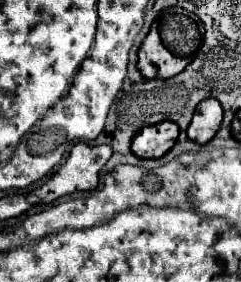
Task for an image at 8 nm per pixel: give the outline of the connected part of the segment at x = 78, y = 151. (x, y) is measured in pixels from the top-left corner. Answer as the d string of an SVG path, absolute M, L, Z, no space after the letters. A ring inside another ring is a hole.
M78 142L60 170L46 184L36 188L34 194L40 198L40 202L54 202L56 198L72 192L94 190L98 186L98 172L110 156L112 148L106 144L88 146Z

